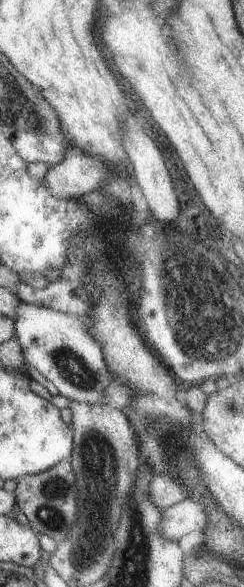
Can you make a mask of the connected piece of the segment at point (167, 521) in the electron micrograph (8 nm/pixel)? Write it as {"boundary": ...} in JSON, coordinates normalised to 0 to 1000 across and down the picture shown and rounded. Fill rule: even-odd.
{"boundary":[[[758,848],[664,869],[648,910],[684,920],[725,922],[775,905],[824,905],[844,893],[844,874],[811,855]]]}

